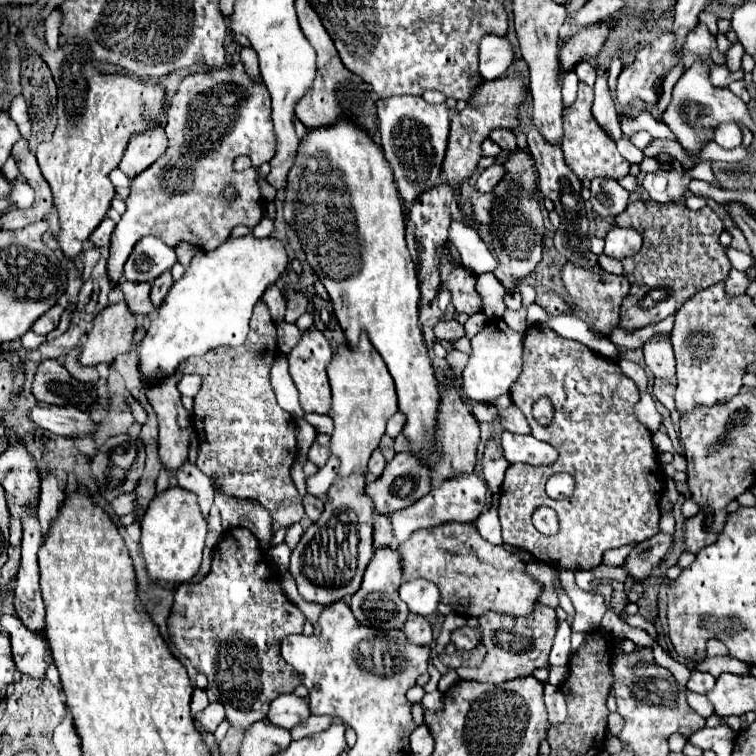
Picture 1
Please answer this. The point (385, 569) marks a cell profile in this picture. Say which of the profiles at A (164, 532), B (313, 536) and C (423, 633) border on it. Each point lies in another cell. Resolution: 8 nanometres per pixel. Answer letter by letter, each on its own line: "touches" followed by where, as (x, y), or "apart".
A: apart
B: touches (364, 572)
C: touches (406, 621)

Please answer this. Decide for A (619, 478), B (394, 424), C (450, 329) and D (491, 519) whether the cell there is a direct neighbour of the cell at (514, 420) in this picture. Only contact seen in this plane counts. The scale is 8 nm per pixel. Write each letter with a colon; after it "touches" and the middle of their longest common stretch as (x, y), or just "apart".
A: touches (524, 416)
B: apart
C: apart
D: apart

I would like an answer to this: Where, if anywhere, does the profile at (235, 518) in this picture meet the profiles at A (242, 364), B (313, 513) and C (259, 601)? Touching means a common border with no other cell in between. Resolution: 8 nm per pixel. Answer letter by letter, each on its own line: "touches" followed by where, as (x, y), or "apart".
A: touches (252, 500)
B: apart
C: touches (244, 528)

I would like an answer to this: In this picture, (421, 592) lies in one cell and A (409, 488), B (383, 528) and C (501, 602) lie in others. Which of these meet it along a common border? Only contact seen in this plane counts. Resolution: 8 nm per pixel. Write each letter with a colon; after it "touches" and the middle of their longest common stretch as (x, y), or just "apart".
A: apart
B: apart
C: touches (427, 580)

